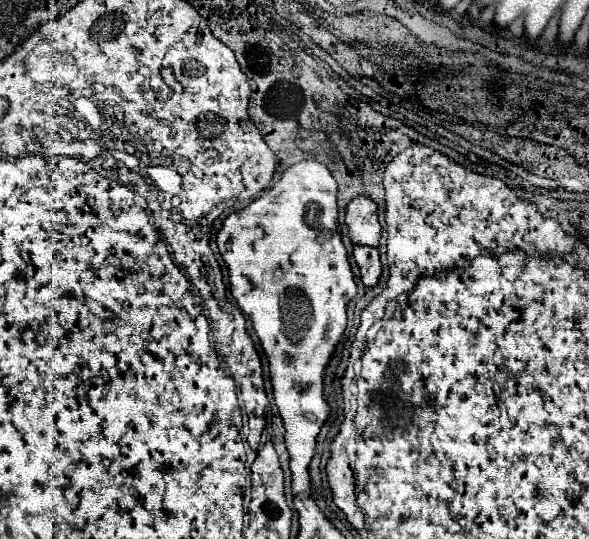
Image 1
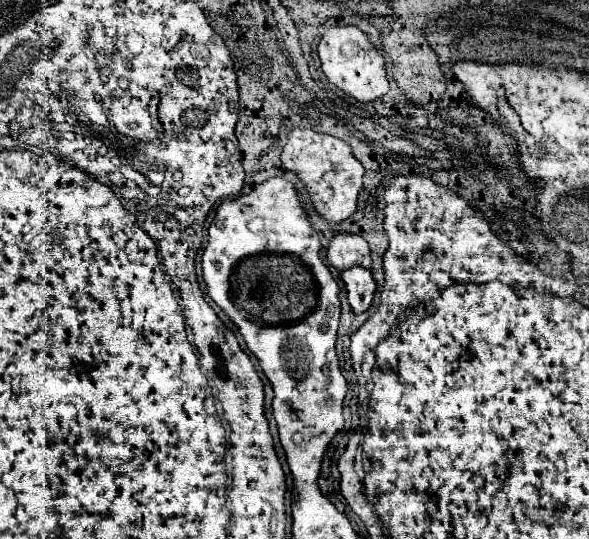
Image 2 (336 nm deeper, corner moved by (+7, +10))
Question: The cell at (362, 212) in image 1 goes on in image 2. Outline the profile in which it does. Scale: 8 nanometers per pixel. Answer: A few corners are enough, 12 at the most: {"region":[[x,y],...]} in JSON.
{"region":[[340,231],[326,257],[340,271],[372,267],[366,239]]}

